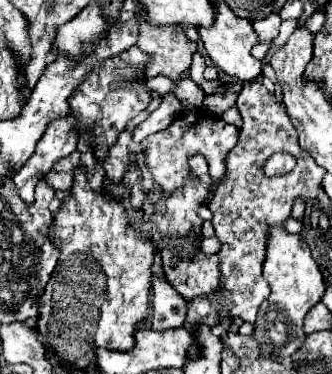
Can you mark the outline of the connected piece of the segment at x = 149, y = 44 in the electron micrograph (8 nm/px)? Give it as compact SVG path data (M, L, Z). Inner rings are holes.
M145 17L139 25L141 37L137 47L149 55L153 55L147 65L147 77L167 75L177 81L185 69L191 65L191 57L197 49L197 43L189 41L181 27L163 27L151 25Z

